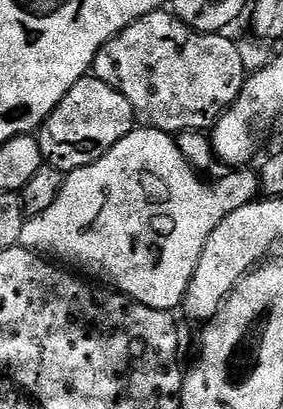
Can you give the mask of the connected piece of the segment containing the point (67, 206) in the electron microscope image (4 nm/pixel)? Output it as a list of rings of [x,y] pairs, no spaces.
[[[135,128],[131,130],[128,136],[124,136],[124,140],[120,140],[120,144],[116,144],[107,154],[100,156],[100,160],[96,160],[87,166],[81,166],[79,170],[70,170],[62,179],[60,196],[56,196],[56,204],[51,204],[49,208],[44,208],[42,214],[27,217],[24,232],[20,235],[20,243],[35,252],[53,256],[55,259],[74,257],[80,265],[87,266],[90,270],[103,270],[115,282],[113,285],[119,291],[129,294],[137,302],[143,302],[144,305],[151,306],[157,310],[177,311],[186,298],[188,286],[192,284],[192,278],[200,264],[200,254],[208,240],[208,236],[212,236],[213,230],[216,229],[216,224],[220,224],[220,220],[224,220],[224,216],[228,216],[228,212],[236,212],[236,208],[244,208],[244,204],[255,201],[259,197],[260,174],[259,171],[257,174],[256,171],[250,170],[251,168],[238,168],[233,172],[226,172],[230,174],[224,175],[219,182],[202,182],[201,176],[198,175],[201,173],[186,159],[181,145],[171,135],[164,130],[145,129]]]

